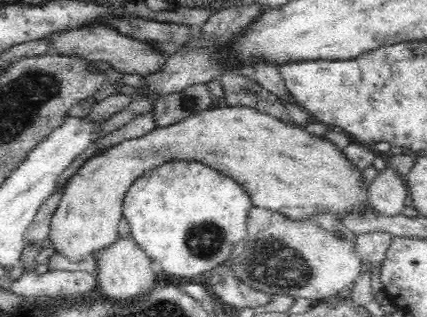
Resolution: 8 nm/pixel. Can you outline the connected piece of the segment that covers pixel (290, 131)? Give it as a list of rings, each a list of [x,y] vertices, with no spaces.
[[[212,106],[202,112],[188,115],[180,122],[165,127],[156,127],[151,133],[144,134],[144,136],[140,136],[140,138],[133,138],[124,142],[119,142],[116,146],[112,146],[108,148],[108,150],[98,153],[94,157],[88,159],[84,163],[84,166],[81,166],[75,174],[68,179],[68,182],[64,186],[62,200],[60,200],[60,204],[58,204],[58,208],[56,208],[54,216],[52,216],[50,220],[49,238],[52,241],[52,246],[54,246],[56,252],[64,254],[64,256],[70,258],[73,262],[80,262],[80,260],[84,260],[84,256],[88,256],[88,254],[96,256],[98,251],[110,248],[119,237],[119,222],[123,217],[122,204],[128,188],[130,188],[142,174],[148,172],[148,170],[156,168],[156,166],[162,166],[164,162],[170,162],[170,160],[198,161],[204,163],[206,166],[211,166],[213,169],[220,171],[222,174],[225,174],[240,183],[240,185],[246,189],[248,196],[252,199],[253,206],[274,210],[277,213],[282,213],[294,220],[309,219],[316,213],[329,213],[330,211],[336,213],[340,219],[342,219],[343,214],[348,211],[358,211],[358,213],[365,213],[366,211],[375,212],[371,207],[371,204],[369,204],[368,187],[365,187],[362,184],[362,170],[357,168],[357,166],[354,166],[353,162],[350,162],[349,158],[346,158],[343,151],[335,144],[328,142],[328,140],[320,136],[312,136],[309,132],[306,132],[306,129],[303,126],[282,122],[278,118],[258,112],[256,109],[252,109],[249,106],[227,106],[222,108]]]

